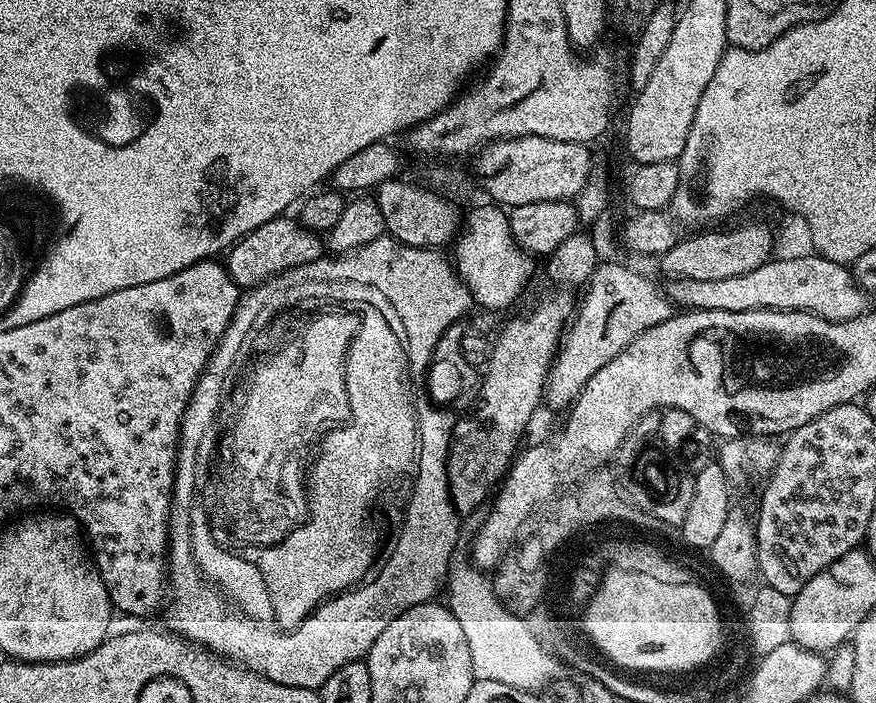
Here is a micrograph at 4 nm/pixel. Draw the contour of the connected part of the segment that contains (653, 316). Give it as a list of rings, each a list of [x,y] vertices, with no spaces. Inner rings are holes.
[[[601,263],[583,292],[584,301],[582,299],[579,301],[566,329],[560,350],[556,353],[556,359],[552,361],[551,370],[548,371],[548,382],[544,385],[543,403],[549,404],[552,408],[560,408],[556,410],[571,409],[579,398],[581,390],[588,385],[588,380],[594,374],[598,374],[598,370],[602,370],[602,366],[606,366],[610,358],[622,354],[622,350],[626,350],[626,346],[630,346],[630,342],[634,342],[638,334],[650,330],[650,326],[658,326],[663,320],[669,320],[674,314],[669,297],[661,289],[660,293],[642,273],[635,272],[624,264]]]

